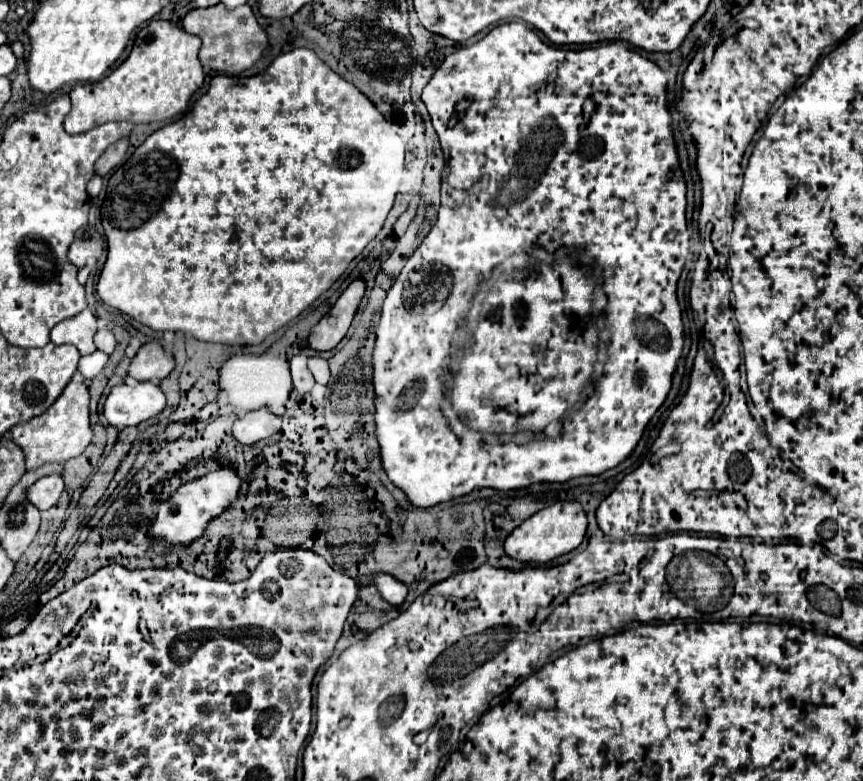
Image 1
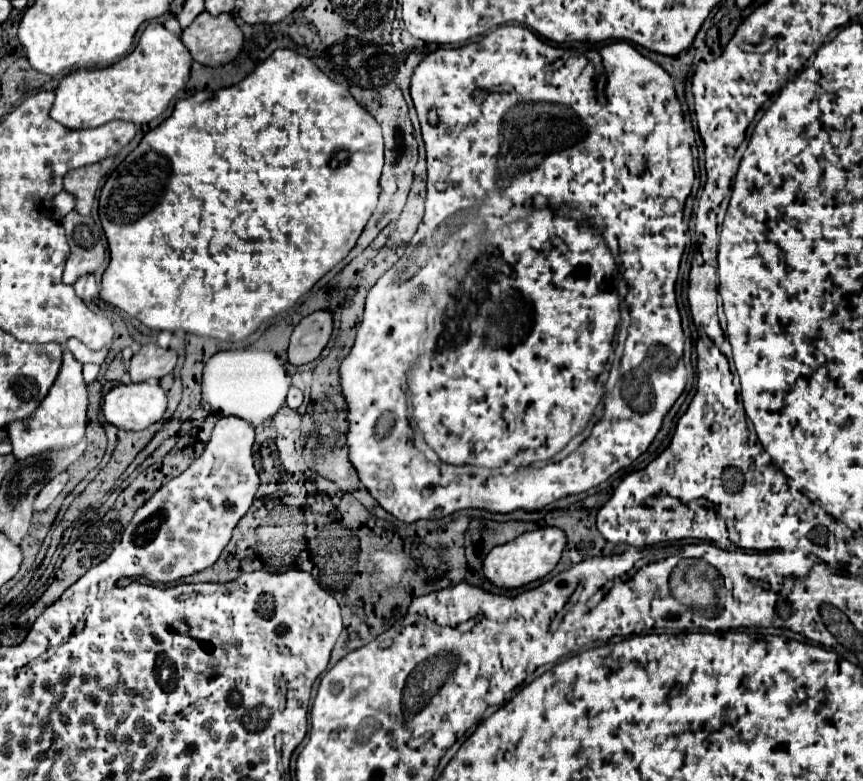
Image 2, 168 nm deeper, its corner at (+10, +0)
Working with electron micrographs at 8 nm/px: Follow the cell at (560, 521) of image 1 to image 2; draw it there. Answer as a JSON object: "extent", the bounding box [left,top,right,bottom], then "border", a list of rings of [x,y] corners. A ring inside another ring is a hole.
{"extent":[483,528,567,590],"border":[[[541,528],[535,532],[525,532],[513,542],[493,548],[483,560],[483,574],[497,588],[515,590],[515,588],[527,586],[531,582],[545,578],[557,566],[565,544],[567,544],[567,538],[559,528]]]}

